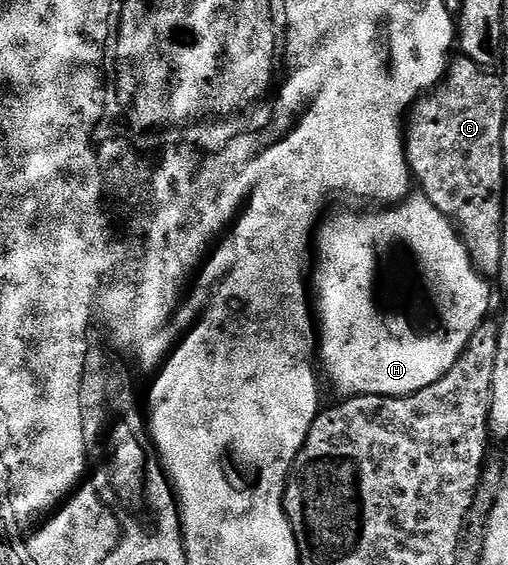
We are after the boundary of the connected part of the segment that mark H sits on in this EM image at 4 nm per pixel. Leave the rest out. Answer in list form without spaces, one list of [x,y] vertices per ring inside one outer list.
[[[409,195],[404,198],[403,201],[399,202],[395,207],[384,207],[381,213],[355,213],[352,209],[344,209],[341,213],[329,212],[327,216],[321,220],[318,228],[314,233],[314,253],[320,256],[320,266],[316,269],[316,285],[314,281],[314,293],[320,296],[320,309],[318,305],[318,355],[322,360],[322,369],[326,374],[328,372],[328,377],[332,380],[332,385],[341,394],[341,398],[347,399],[350,397],[359,397],[360,394],[365,393],[366,395],[378,395],[379,397],[408,397],[412,393],[417,393],[422,391],[426,387],[430,387],[434,383],[438,383],[438,379],[442,379],[446,375],[446,371],[450,371],[450,367],[454,367],[454,363],[462,355],[462,351],[466,347],[466,343],[470,343],[470,335],[474,335],[474,331],[486,320],[489,316],[488,304],[492,301],[492,293],[488,290],[489,282],[475,269],[472,265],[472,260],[470,255],[466,251],[463,241],[460,239],[460,234],[456,231],[456,226],[451,218],[447,217],[438,211],[438,207],[434,207],[434,203],[430,203],[430,199],[424,197],[423,195]]]

